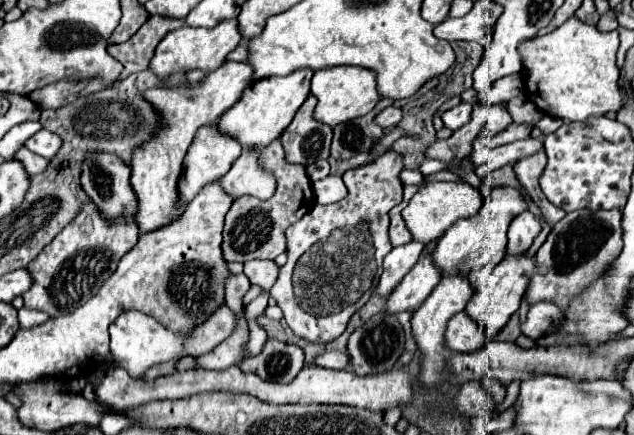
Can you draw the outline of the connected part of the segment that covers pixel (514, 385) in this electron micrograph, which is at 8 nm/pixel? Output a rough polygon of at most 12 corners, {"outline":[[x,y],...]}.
{"outline":[[521,381],[507,387],[505,400],[495,409],[498,415],[515,403]]}

